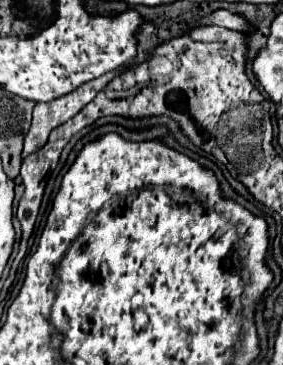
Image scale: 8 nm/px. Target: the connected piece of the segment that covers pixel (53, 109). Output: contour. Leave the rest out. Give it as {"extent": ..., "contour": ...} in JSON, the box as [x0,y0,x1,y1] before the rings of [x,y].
{"extent":[23,68,123,156],"contour":[[[119,68],[117,72],[111,72],[111,74],[103,74],[101,78],[95,78],[91,82],[85,82],[83,86],[79,86],[71,94],[65,94],[65,96],[55,98],[51,102],[37,102],[33,108],[33,124],[25,136],[23,156],[37,152],[47,142],[49,132],[53,128],[61,126],[63,122],[67,122],[75,114],[79,114],[79,110],[85,104],[89,104],[97,96],[97,92],[101,92],[105,88],[105,84],[111,78],[115,78],[119,72],[123,72],[123,68]]]}

